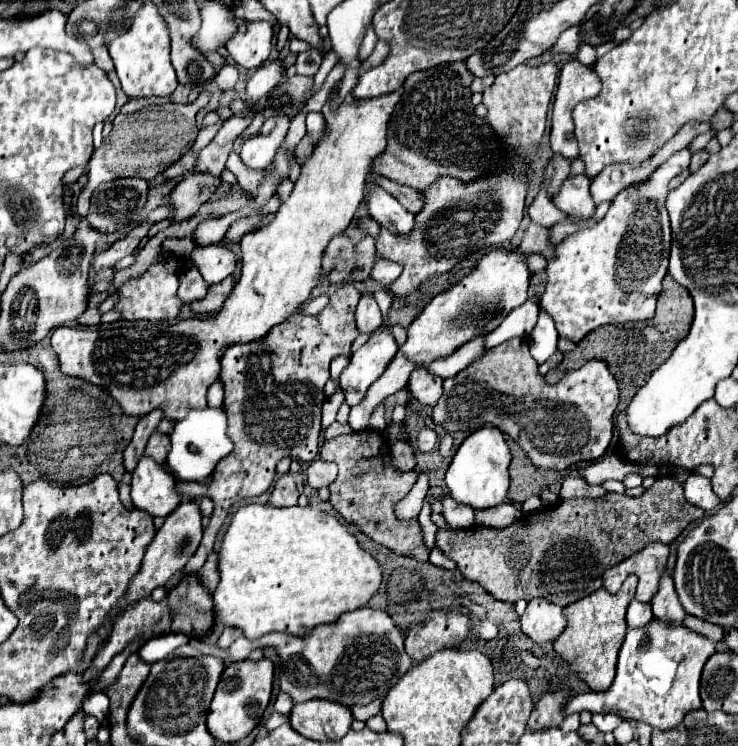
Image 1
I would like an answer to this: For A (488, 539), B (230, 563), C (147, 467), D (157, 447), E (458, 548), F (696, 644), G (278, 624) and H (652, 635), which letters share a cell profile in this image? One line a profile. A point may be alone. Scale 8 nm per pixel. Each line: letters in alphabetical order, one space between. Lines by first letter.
A E
B G
C
D
F H

